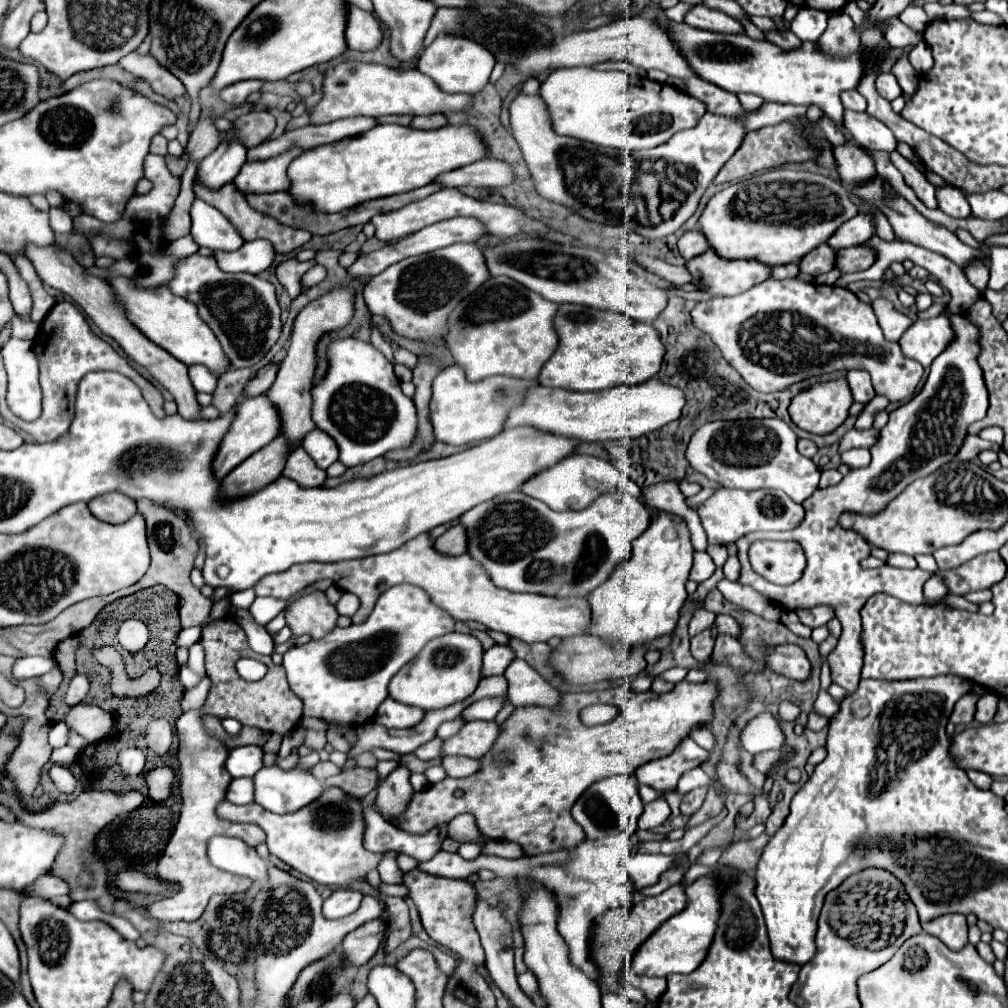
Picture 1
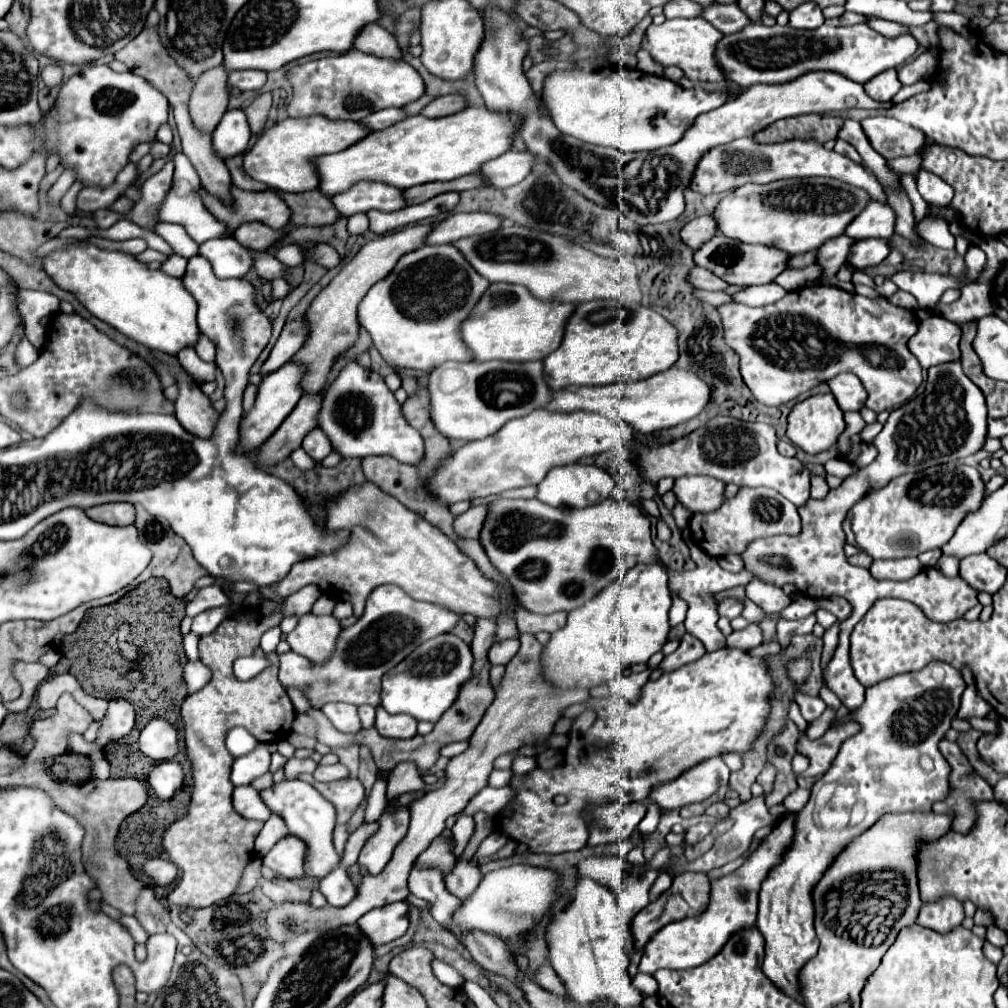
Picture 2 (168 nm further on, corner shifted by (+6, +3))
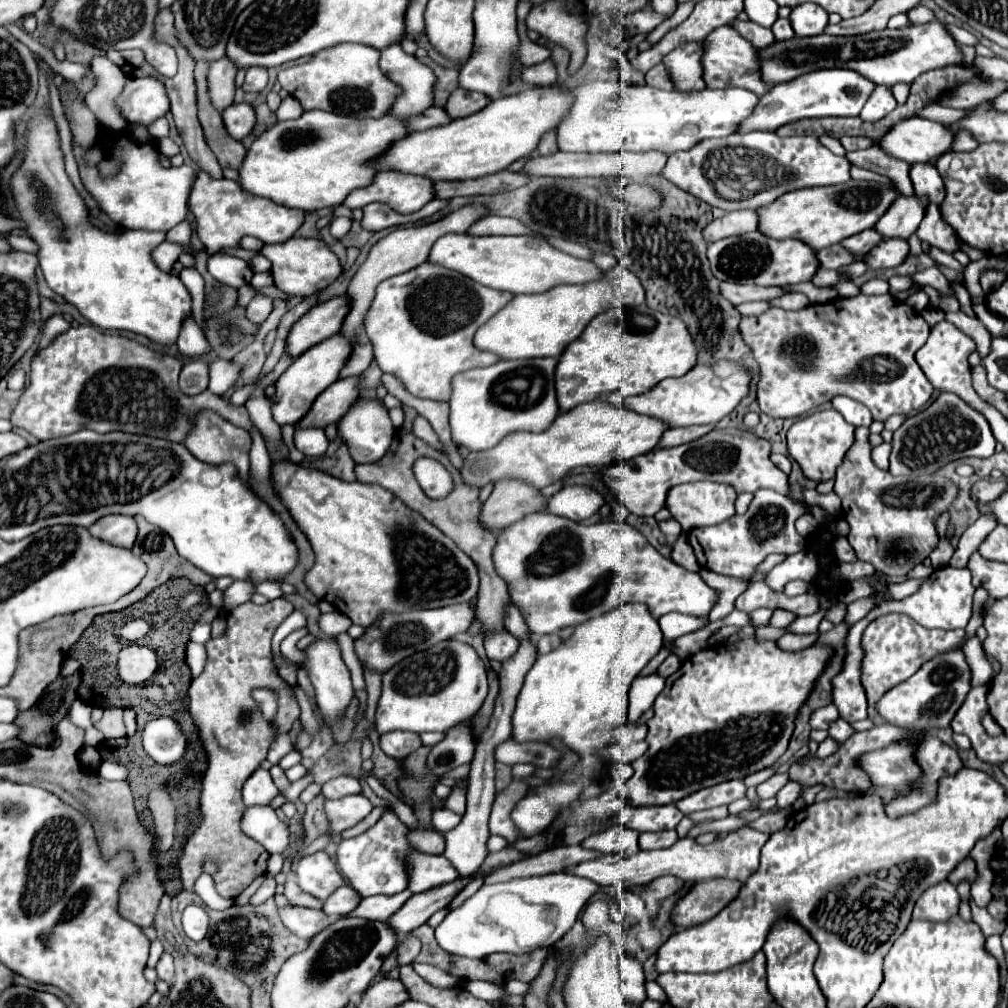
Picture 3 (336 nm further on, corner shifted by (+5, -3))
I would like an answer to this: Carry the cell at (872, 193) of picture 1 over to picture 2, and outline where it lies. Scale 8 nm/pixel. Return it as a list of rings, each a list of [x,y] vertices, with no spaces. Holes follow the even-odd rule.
[[[742,137],[726,145],[712,147],[706,151],[692,175],[690,189],[698,191],[702,195],[710,193],[726,193],[734,191],[746,183],[772,183],[780,179],[794,179],[794,177],[832,177],[840,179],[846,183],[852,183],[856,187],[862,187],[874,195],[874,201],[884,201],[886,197],[882,193],[880,181],[864,169],[864,165],[852,163],[846,155],[838,155],[836,151],[824,149],[818,141],[814,139],[794,139],[794,141],[784,141],[784,143],[756,143],[754,139]]]

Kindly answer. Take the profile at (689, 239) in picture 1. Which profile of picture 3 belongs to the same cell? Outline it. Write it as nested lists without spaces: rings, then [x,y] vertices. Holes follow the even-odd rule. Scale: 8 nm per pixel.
[[[751,209],[745,211],[731,211],[715,221],[711,221],[711,225],[707,225],[707,229],[703,229],[703,239],[707,243],[731,237],[731,235],[741,235],[747,231],[755,231],[757,229],[757,215]]]

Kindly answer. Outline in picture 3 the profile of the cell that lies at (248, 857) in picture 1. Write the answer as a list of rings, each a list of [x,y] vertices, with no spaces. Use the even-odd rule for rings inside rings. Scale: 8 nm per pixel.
[[[293,903],[279,907],[279,917],[283,925],[301,939],[313,939],[319,931],[323,931],[329,925],[329,917],[321,909],[297,907]]]

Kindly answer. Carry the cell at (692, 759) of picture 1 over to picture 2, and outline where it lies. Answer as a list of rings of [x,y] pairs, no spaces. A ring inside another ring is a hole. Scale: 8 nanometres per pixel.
[[[710,759],[710,763],[700,763],[694,771],[686,771],[682,779],[674,779],[674,783],[666,783],[666,787],[658,787],[650,799],[666,809],[680,809],[690,803],[706,801],[720,787],[728,785],[730,769],[722,759]]]

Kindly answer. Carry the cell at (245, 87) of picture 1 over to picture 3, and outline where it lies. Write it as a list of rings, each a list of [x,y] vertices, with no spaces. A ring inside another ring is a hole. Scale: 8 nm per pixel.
[[[259,67],[247,69],[245,83],[243,83],[245,93],[259,93],[265,89],[265,85],[267,85],[267,69],[259,69]]]

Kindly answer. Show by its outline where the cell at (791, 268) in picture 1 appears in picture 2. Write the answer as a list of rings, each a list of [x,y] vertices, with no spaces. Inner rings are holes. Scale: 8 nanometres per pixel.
[[[808,251],[802,255],[794,255],[794,259],[790,259],[790,267],[806,267],[806,265],[816,263],[816,261],[818,261],[816,251]]]

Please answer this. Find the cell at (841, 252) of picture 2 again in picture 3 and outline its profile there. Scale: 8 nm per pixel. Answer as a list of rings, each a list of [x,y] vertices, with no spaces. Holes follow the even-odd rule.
[[[867,229],[863,233],[857,233],[855,237],[847,237],[847,241],[841,241],[841,243],[843,243],[843,249],[851,249],[855,257],[863,257],[879,241],[881,241],[881,235],[875,229]]]

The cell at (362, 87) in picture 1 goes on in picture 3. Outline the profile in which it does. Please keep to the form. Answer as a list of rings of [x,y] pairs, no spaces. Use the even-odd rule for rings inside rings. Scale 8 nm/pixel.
[[[337,45],[319,51],[311,61],[279,71],[279,83],[287,89],[305,111],[323,109],[357,119],[379,119],[391,111],[397,95],[403,93],[377,65],[379,51],[367,45]]]

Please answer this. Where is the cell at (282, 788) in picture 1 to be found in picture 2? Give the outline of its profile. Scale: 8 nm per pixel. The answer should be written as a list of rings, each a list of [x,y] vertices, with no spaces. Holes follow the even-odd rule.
[[[282,781],[276,783],[272,789],[262,791],[260,795],[266,801],[266,805],[272,809],[272,813],[278,813],[286,821],[290,833],[298,835],[298,839],[306,843],[304,871],[308,877],[324,879],[334,867],[338,867],[340,859],[332,845],[332,831],[336,825],[332,803],[326,803],[326,799],[322,799],[322,795],[318,795],[318,791],[314,791],[314,787],[310,787],[310,783],[306,781]]]

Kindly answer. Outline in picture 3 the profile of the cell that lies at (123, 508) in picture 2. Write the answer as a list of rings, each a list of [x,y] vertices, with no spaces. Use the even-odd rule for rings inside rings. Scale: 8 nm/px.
[[[107,515],[95,521],[89,527],[89,533],[119,547],[133,547],[137,537],[137,523],[133,517],[127,515]]]

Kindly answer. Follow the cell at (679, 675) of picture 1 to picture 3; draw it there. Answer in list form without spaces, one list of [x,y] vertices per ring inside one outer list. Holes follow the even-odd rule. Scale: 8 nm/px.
[[[761,627],[761,629],[757,629],[757,633],[755,633],[755,639],[759,639],[759,641],[775,641],[775,639],[779,639],[781,635],[785,635],[787,631],[785,629],[775,629],[775,627]]]

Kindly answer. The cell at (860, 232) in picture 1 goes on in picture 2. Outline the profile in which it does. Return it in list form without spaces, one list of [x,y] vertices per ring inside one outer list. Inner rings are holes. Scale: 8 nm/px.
[[[870,203],[854,223],[846,229],[846,235],[852,239],[868,239],[868,237],[882,237],[890,239],[894,235],[894,223],[896,223],[896,211],[886,203]]]

